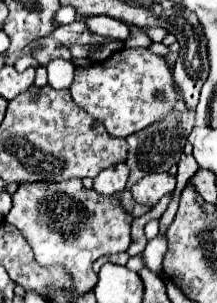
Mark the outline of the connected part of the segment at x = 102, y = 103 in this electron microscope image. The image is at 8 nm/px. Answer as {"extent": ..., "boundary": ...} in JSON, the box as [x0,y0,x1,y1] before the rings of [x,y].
{"extent":[70,48,176,138],"boundary":[[[124,48],[104,62],[76,68],[70,92],[74,102],[88,110],[106,126],[108,134],[116,138],[126,138],[152,122],[158,122],[176,104],[172,72],[162,56],[156,56],[146,48]]]}

